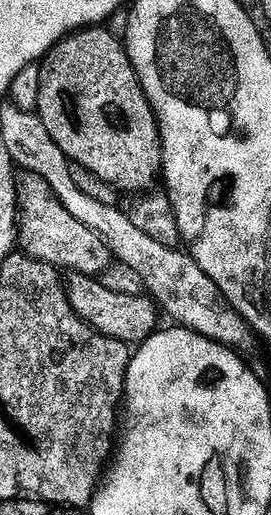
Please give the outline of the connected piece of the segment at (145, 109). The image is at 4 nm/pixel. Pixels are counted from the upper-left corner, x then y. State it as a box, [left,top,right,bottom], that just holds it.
[36,29,161,192]

